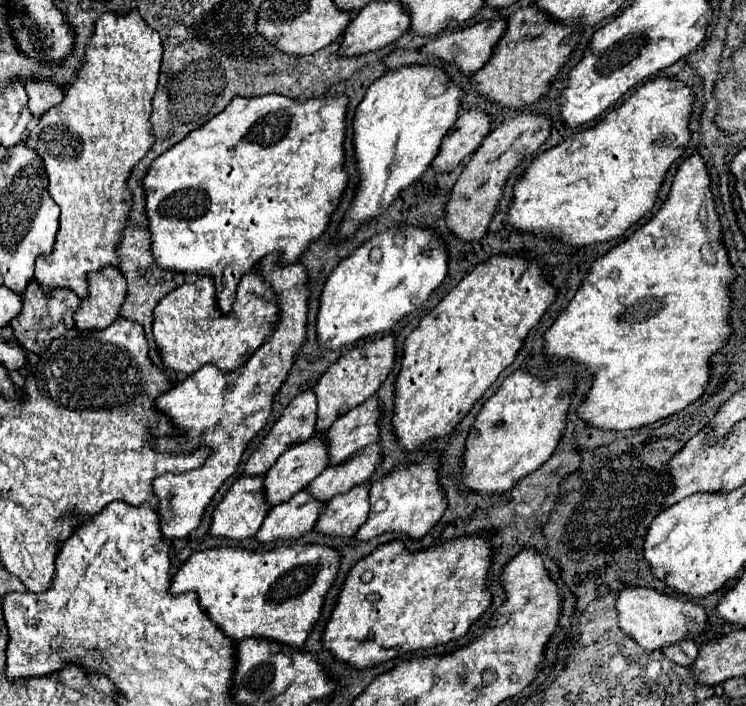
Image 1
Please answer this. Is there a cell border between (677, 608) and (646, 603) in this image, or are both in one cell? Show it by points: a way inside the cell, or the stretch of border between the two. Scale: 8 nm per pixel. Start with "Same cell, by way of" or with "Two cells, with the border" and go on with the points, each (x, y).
Same cell, by way of (661, 604)

